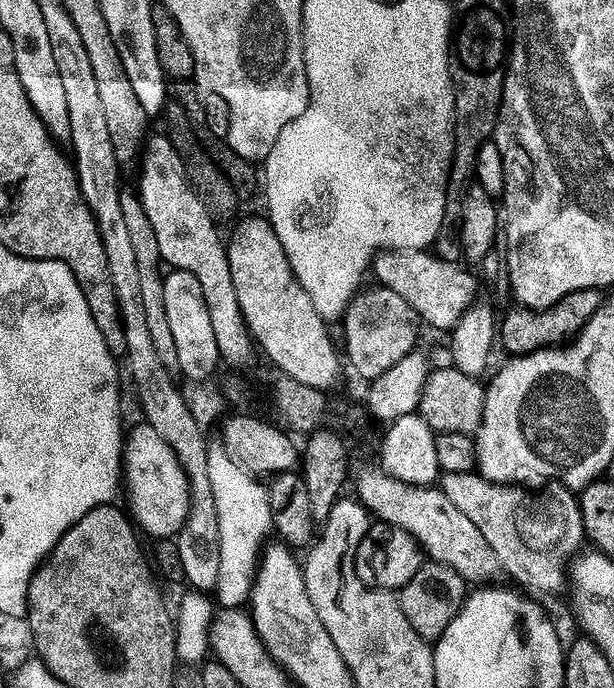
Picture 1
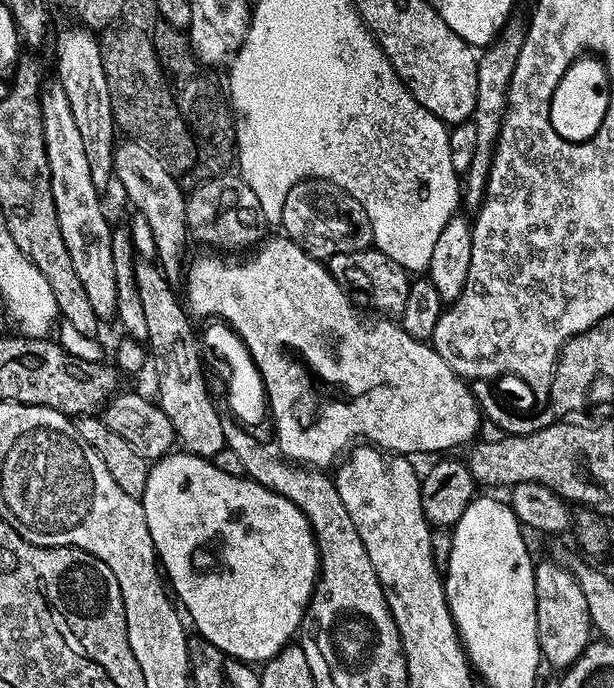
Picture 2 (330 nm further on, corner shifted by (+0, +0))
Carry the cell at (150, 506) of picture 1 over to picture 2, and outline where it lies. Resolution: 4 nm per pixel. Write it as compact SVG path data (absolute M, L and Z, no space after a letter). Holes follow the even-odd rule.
M178 450L173 456L164 456L161 460L160 458L161 456L149 467L142 503L148 519L150 538L154 542L156 555L166 573L167 583L170 585L175 599L179 601L182 608L182 603L184 603L183 611L185 613L188 611L192 615L197 630L205 636L203 639L207 643L213 644L218 650L222 650L226 655L253 666L273 660L283 648L293 643L295 636L292 635L299 630L300 623L302 625L305 623L306 613L312 602L312 593L316 589L317 577L320 575L320 551L316 547L316 536L311 522L306 514L302 514L302 510L298 510L298 506L294 506L294 502L290 502L285 496L278 495L274 490L262 486L257 480L251 479L247 475L232 475L220 470L211 459L192 455L191 452L185 450Z

